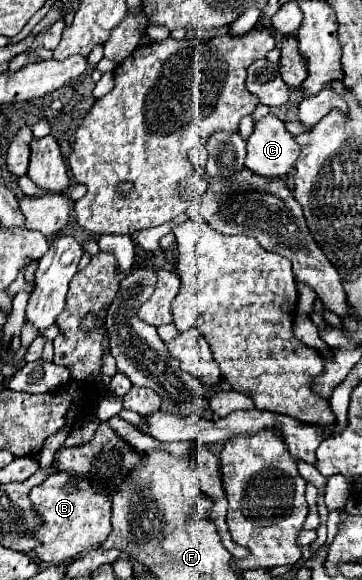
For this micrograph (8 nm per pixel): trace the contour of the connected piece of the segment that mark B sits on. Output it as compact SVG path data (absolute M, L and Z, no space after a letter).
M53 473L31 489L29 499L43 517L43 525L35 529L41 541L35 555L41 561L73 561L83 549L99 545L111 533L111 501L105 493L95 493L83 479L73 481L67 473Z

